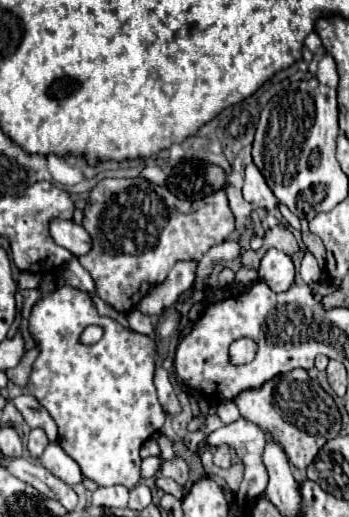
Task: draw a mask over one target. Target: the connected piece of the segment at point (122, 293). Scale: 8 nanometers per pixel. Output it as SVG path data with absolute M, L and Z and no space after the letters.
M105 178L97 182L97 186L91 190L91 196L83 210L83 228L91 236L91 250L85 256L79 256L79 262L95 282L93 294L107 302L113 310L127 314L153 286L165 280L167 272L175 266L175 262L199 262L211 246L225 242L227 236L231 236L231 232L235 230L235 220L227 204L225 190L213 192L211 196L197 202L181 202L165 186L157 186L145 178Z

